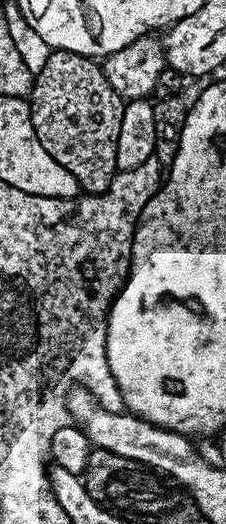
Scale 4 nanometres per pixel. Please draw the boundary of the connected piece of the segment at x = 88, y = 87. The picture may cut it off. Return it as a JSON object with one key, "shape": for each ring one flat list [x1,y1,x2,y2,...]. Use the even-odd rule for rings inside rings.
{"shape":[[55,50,48,56,44,68,34,75,34,87,28,95,30,119,40,144,44,144,50,162,60,164,76,176,79,191,86,194,103,194,119,173,116,164,116,140,120,140,120,120,124,99,108,84,106,71,93,58]]}

